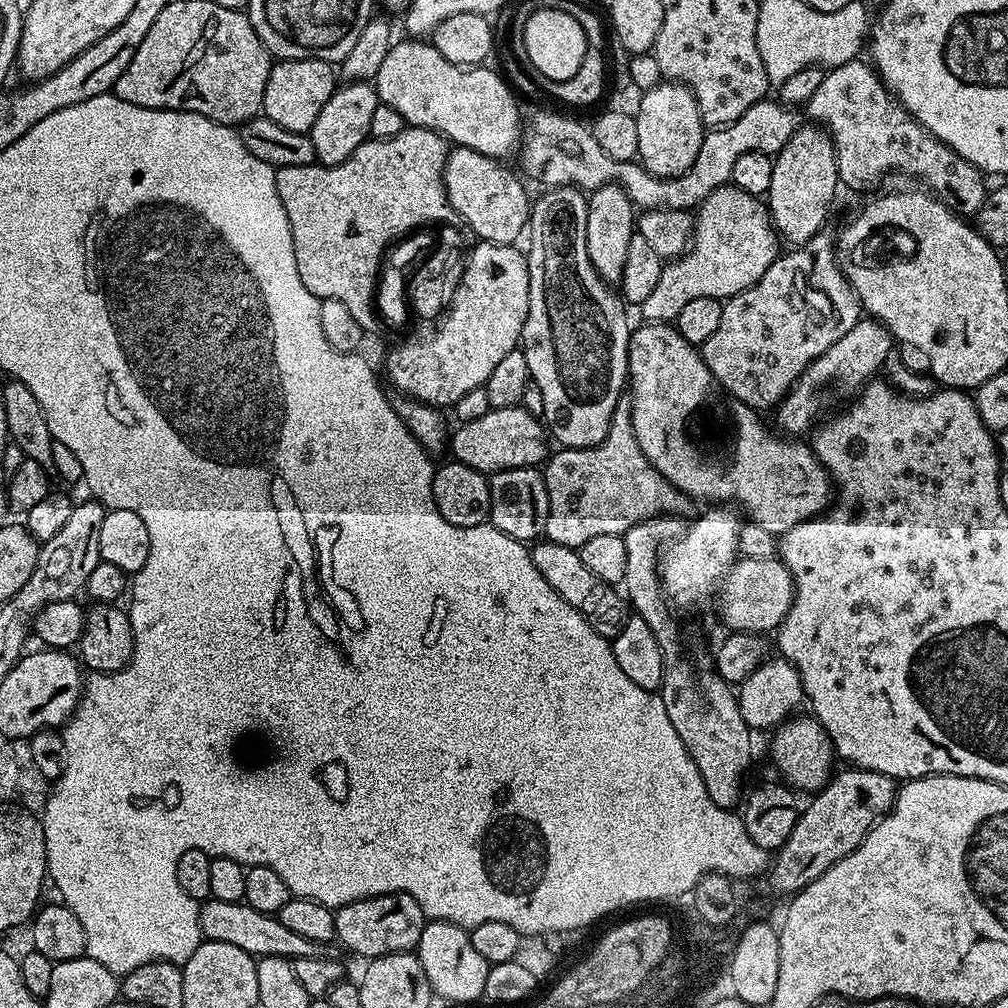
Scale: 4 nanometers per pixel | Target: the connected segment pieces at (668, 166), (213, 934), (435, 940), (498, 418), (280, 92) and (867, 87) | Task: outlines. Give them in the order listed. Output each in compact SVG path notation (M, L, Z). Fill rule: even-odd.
M661 82L639 98L640 105L634 108L638 162L655 176L681 176L698 158L698 146L702 146L706 131L694 94L683 84Z
M211 898L203 901L198 908L198 927L204 940L228 942L230 946L238 946L238 950L246 950L246 954L253 958L262 956L281 956L291 960L298 957L318 958L322 952L321 945L287 929L279 917L254 910L243 902L235 904Z
M428 920L422 930L420 941L416 943L414 954L420 960L422 970L426 970L426 978L430 982L433 993L444 1000L453 1000L456 1004L468 1004L484 996L484 987L490 965L478 950L474 950L469 933L456 924L447 924L444 920Z
M523 406L492 408L482 414L482 418L460 424L457 429L450 436L451 459L485 474L515 468L535 468L550 452L550 436L545 425Z
M277 59L266 78L263 115L286 130L311 133L314 118L322 114L322 106L330 102L337 87L337 69L327 60Z
M857 58L825 71L822 86L814 90L811 100L806 104L806 110L813 116L809 117L823 125L832 137L840 184L848 188L872 188L879 180L884 180L895 172L901 172L912 180L921 180L924 183L921 185L952 211L968 218L973 217L988 198L989 189L984 188L985 173L966 162L966 158L962 158L954 150L950 150L946 142L934 138L934 134L930 134L930 130L922 127L889 92L871 63L864 61L863 64L862 61L863 59Z

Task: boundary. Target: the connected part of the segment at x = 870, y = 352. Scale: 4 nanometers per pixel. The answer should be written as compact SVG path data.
M871 318L859 320L844 337L834 342L834 346L830 346L830 350L826 350L826 354L819 356L796 379L792 389L780 401L774 412L780 423L779 431L784 434L811 433L817 421L847 405L883 369L884 359L893 355L892 344L894 345L892 333L880 321Z

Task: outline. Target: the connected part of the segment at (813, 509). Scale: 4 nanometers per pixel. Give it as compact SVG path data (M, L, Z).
M644 322L641 325L628 338L626 384L632 401L634 438L638 438L642 454L646 454L662 478L696 502L709 500L707 503L712 506L741 504L748 511L747 519L751 523L770 530L777 538L786 530L813 520L829 507L834 496L832 477L811 447L800 441L803 439L772 433L760 421L761 413L757 409L728 395L710 374L697 345L686 342L671 323Z

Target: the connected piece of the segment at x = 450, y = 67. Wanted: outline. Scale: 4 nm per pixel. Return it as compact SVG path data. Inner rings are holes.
M404 38L404 41L393 43L392 49L382 61L375 78L376 92L380 103L394 106L398 114L411 127L429 128L440 133L445 140L453 145L478 150L478 154L486 154L493 158L505 158L517 151L522 140L522 112L508 89L508 84L488 66L461 66L454 62L446 62L442 54L431 42L420 38Z

